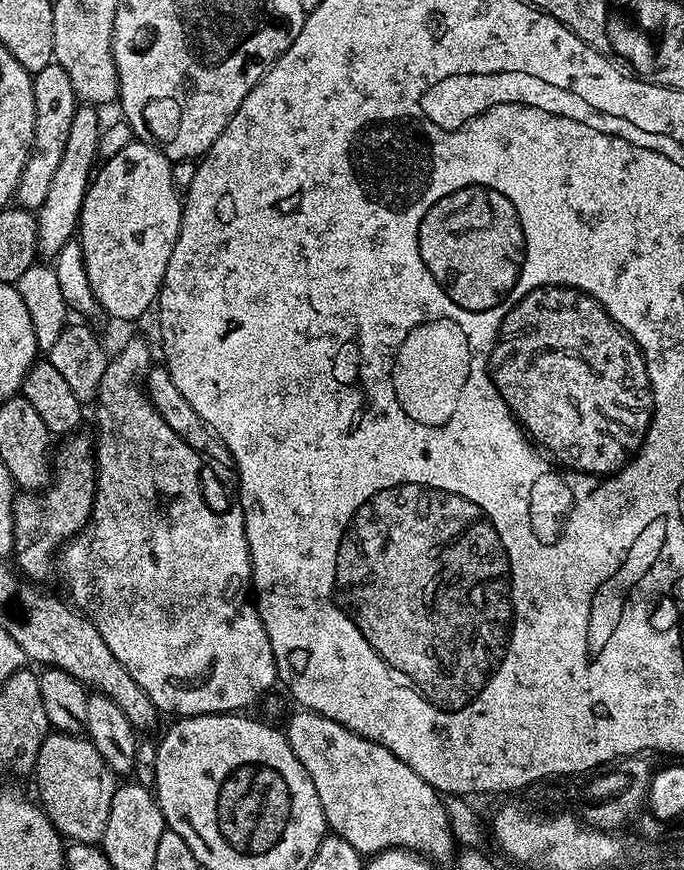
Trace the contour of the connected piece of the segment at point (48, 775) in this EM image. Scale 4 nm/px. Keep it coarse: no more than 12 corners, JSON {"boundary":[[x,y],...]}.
{"boundary":[[49,731],[38,803],[68,842],[99,845],[118,780],[83,735]]}

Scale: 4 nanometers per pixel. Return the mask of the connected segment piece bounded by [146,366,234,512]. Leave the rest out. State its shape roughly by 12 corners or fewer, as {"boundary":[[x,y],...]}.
{"boundary":[[167,367],[148,369],[146,391],[162,422],[212,467],[206,506],[234,504],[228,447],[182,398]]}

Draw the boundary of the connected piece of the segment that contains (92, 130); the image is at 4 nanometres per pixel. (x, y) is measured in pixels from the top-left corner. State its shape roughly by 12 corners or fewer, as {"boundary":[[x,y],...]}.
{"boundary":[[77,103],[62,162],[35,213],[37,253],[75,237],[100,152],[100,112]]}

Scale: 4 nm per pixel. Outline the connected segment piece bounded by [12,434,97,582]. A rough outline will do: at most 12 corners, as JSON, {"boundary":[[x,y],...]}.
{"boundary":[[69,435],[43,491],[12,502],[14,564],[33,582],[92,517],[93,441]]}

